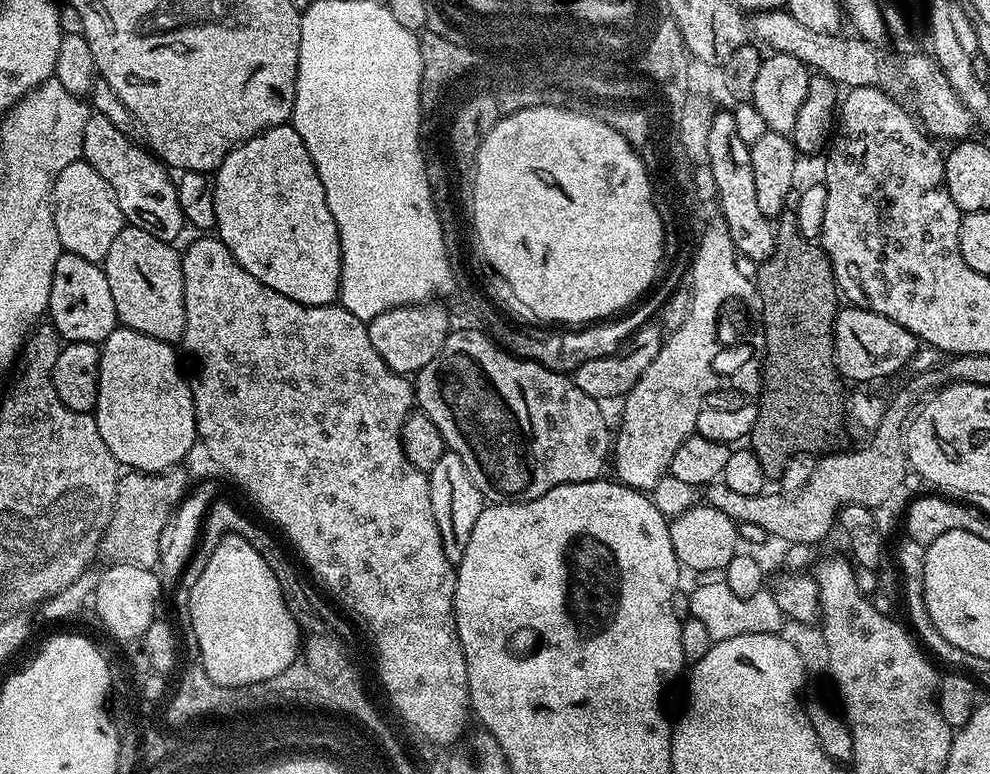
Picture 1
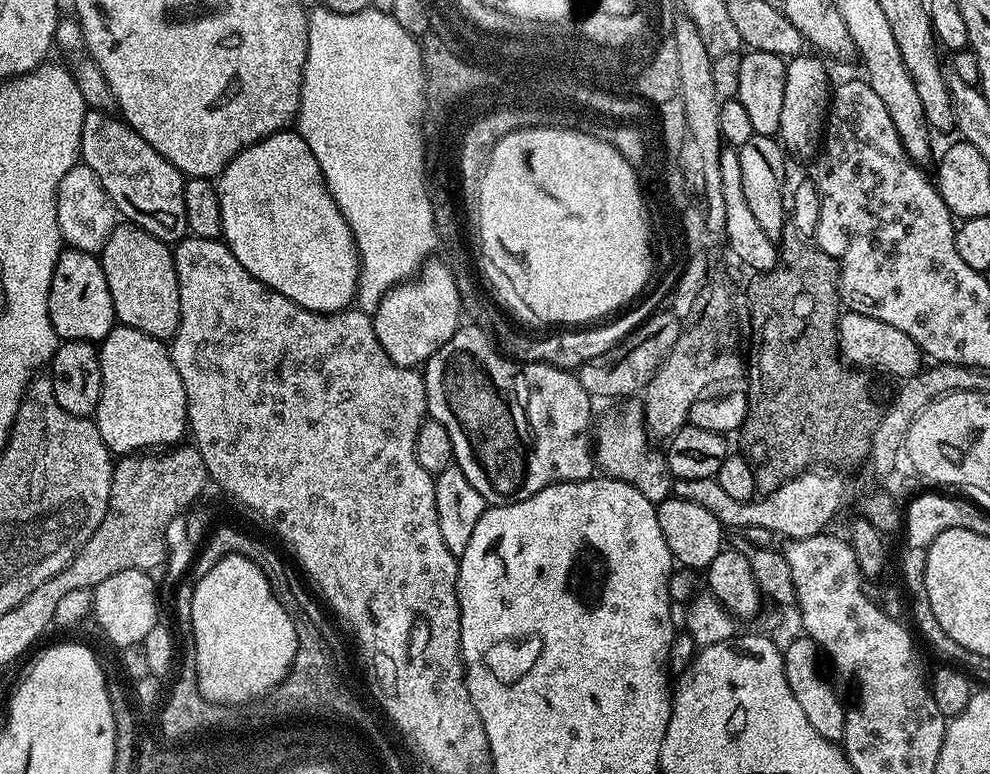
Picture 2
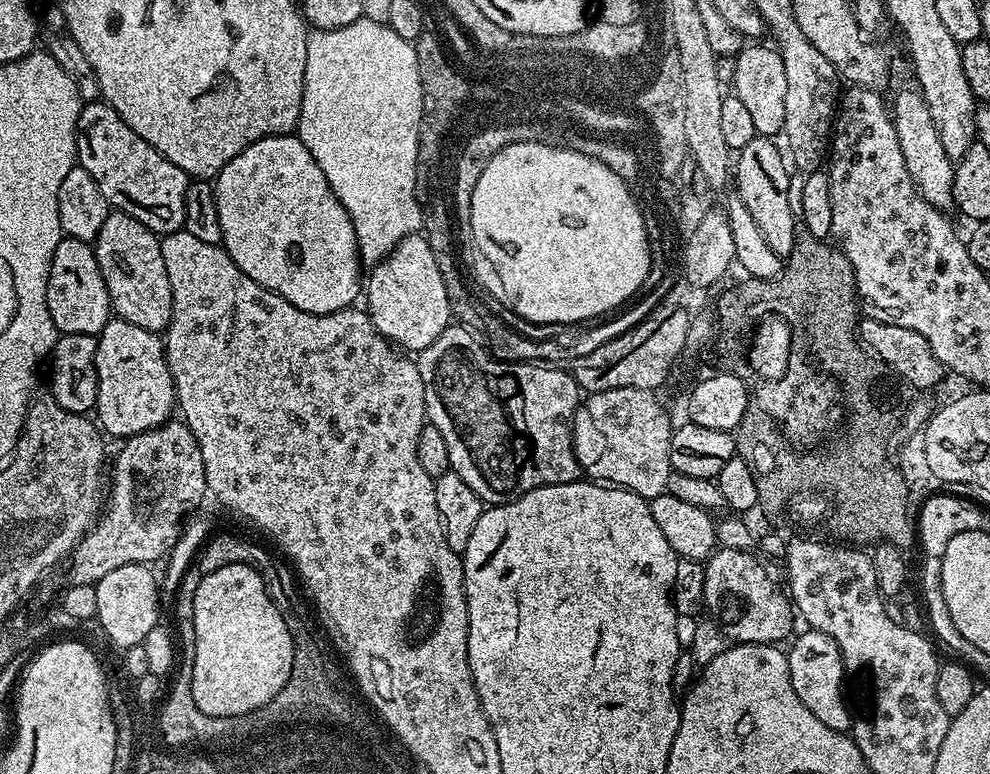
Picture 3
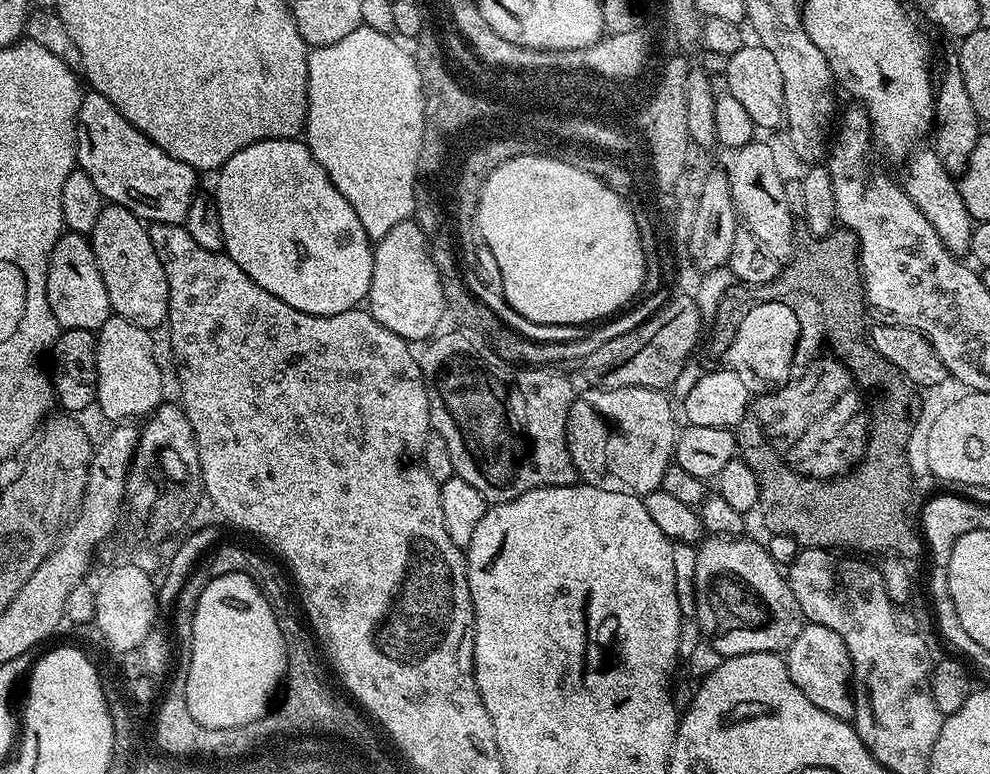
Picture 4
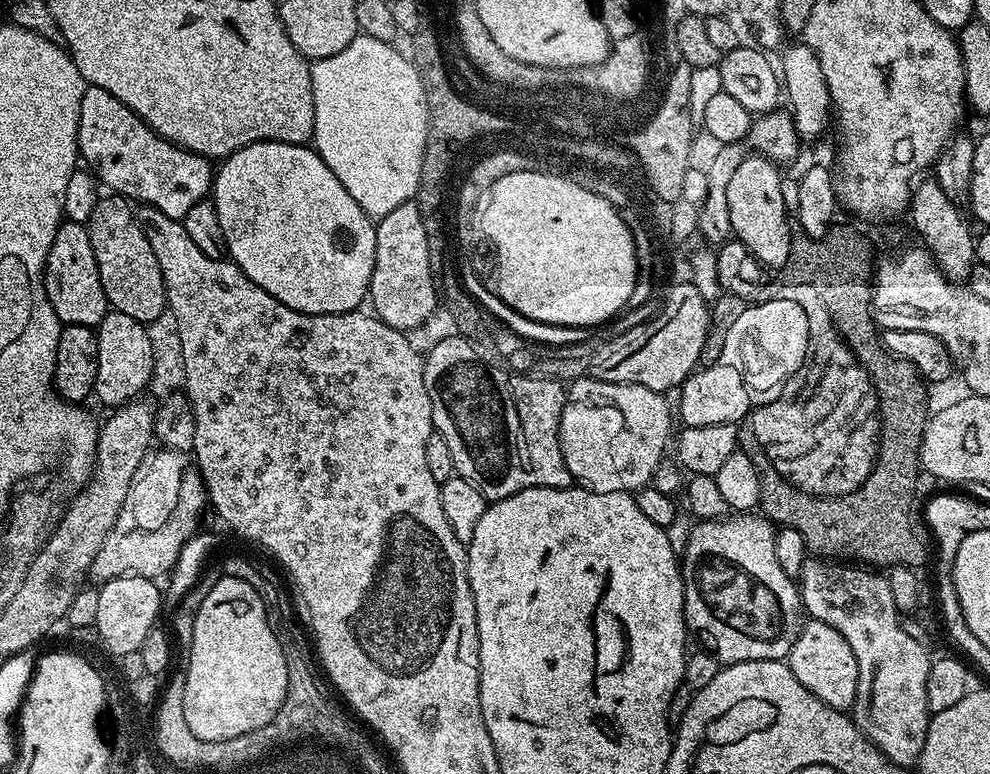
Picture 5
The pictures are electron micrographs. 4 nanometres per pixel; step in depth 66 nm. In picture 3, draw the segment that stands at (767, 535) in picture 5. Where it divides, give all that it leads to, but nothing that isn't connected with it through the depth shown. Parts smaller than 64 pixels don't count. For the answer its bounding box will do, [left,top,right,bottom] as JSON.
[703,547,794,644]

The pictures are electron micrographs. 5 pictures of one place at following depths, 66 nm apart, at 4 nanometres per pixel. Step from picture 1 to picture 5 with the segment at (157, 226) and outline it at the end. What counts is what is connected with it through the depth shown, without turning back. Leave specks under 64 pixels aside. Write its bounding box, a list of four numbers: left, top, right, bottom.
[76,87,214,221]

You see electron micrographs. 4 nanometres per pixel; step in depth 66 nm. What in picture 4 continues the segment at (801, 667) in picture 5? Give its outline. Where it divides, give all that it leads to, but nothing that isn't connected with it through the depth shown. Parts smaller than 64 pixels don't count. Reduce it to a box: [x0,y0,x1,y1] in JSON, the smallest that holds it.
[786,623,856,721]

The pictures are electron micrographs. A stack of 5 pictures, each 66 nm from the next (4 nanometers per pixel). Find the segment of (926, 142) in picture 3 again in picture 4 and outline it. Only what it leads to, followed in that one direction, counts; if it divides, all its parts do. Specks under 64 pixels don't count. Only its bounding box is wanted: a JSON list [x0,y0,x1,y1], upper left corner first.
[902,147,974,254]

